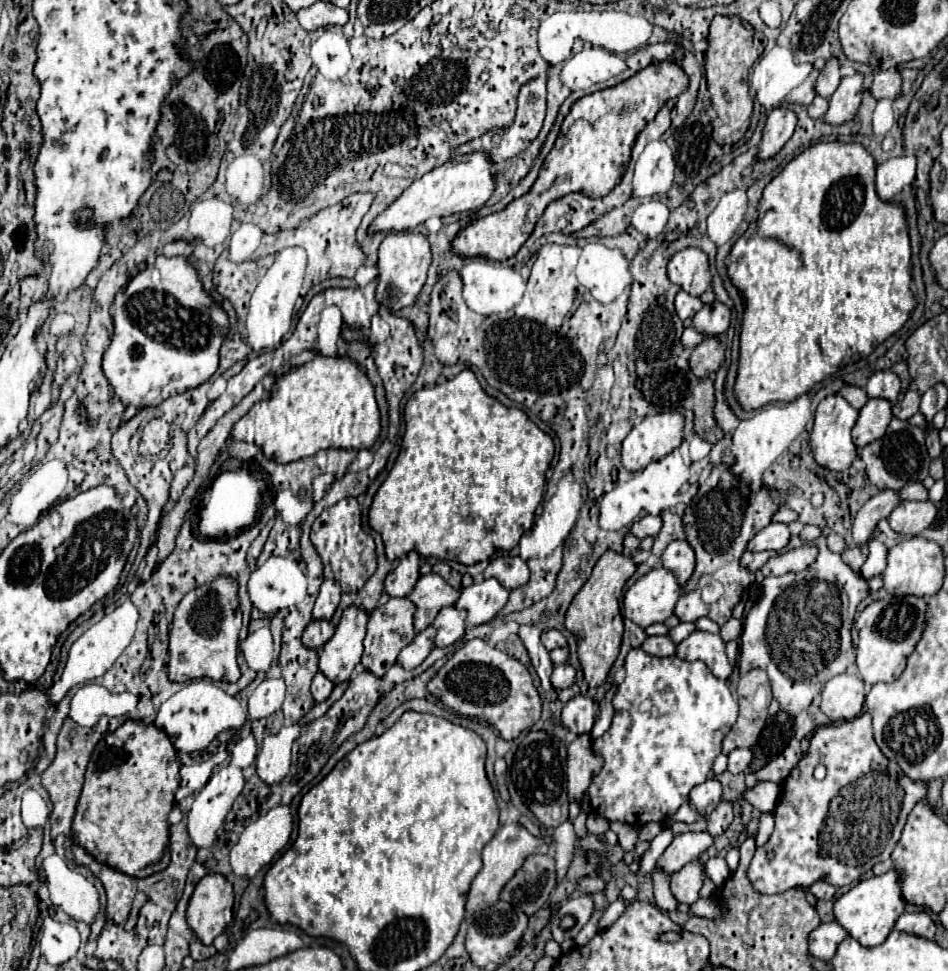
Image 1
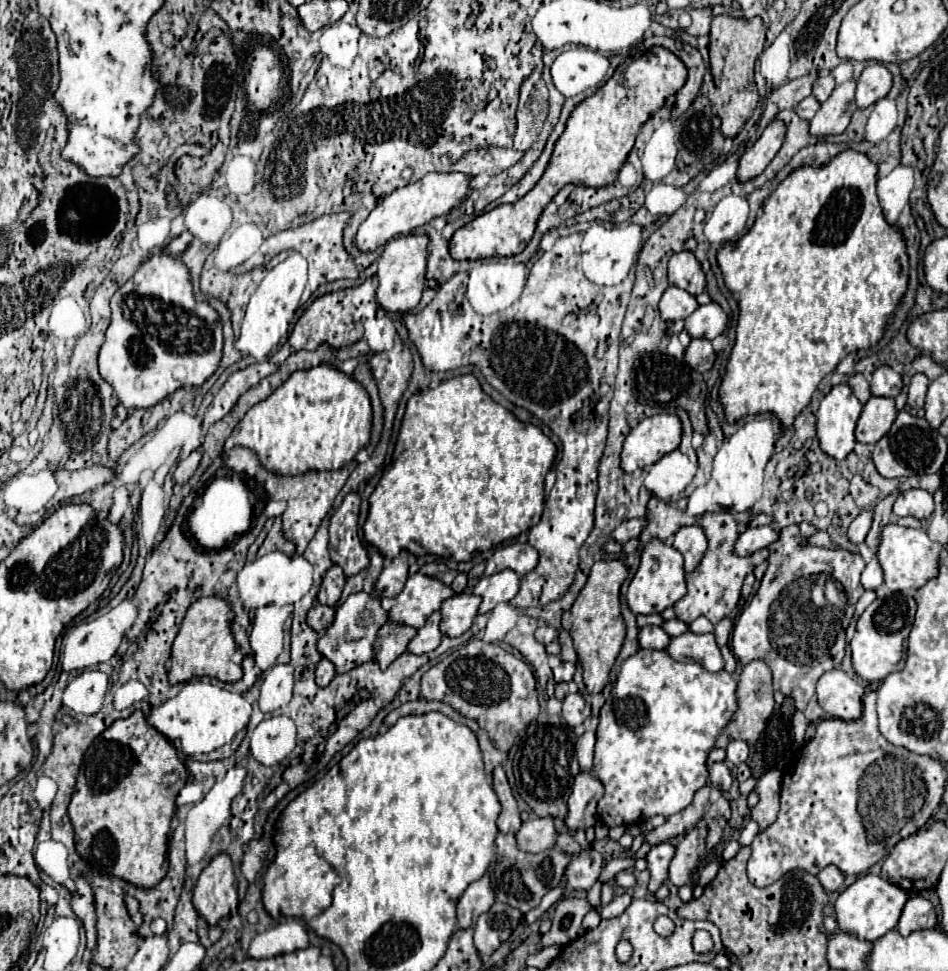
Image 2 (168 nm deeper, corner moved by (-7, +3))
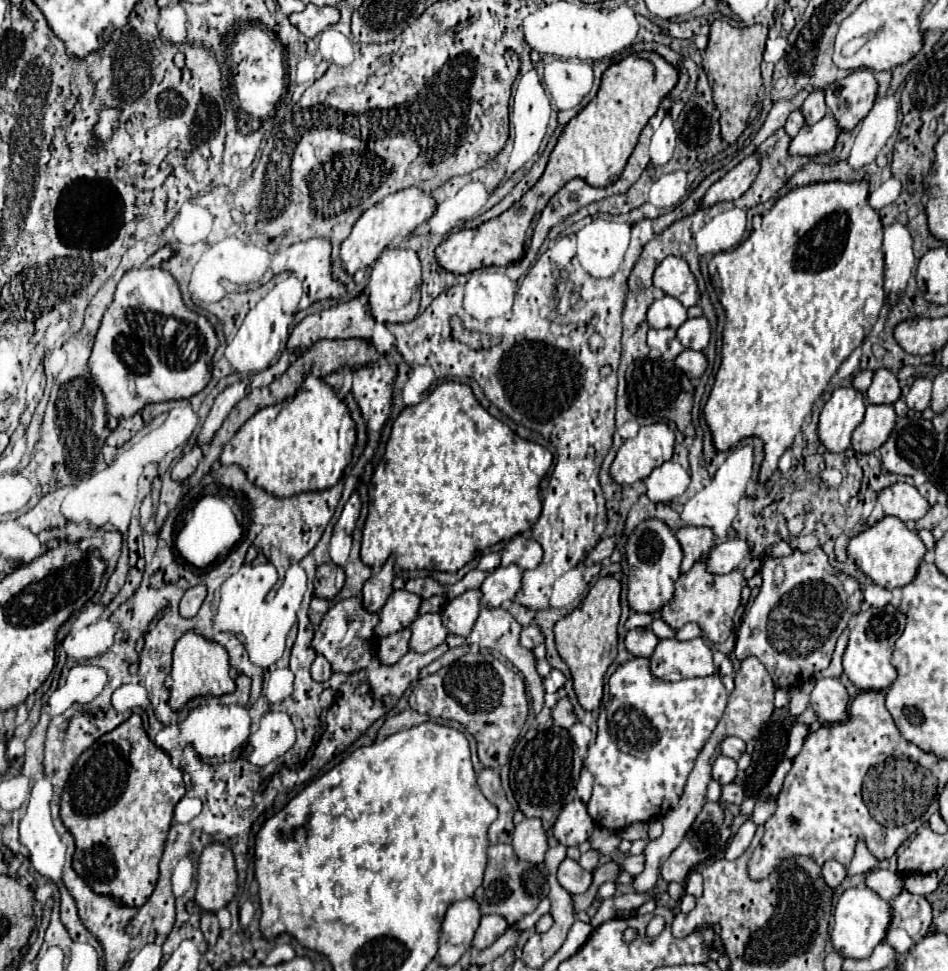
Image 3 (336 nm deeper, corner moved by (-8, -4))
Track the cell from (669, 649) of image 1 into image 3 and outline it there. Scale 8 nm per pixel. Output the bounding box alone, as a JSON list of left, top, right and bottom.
[625,628,659,658]

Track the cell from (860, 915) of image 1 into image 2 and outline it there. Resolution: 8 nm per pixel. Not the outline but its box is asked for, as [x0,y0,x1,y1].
[836,873,908,941]

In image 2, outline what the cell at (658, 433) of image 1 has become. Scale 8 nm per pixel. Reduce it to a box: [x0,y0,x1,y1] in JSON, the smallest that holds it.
[622,413,682,473]

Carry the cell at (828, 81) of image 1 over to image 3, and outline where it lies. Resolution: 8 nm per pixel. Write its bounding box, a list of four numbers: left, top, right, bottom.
[801,90,827,124]

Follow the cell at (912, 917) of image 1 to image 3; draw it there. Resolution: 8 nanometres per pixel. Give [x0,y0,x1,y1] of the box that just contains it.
[885,890,931,952]

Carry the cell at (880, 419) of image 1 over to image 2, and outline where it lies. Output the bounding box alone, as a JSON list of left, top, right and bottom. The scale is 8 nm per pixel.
[856,397,898,443]

